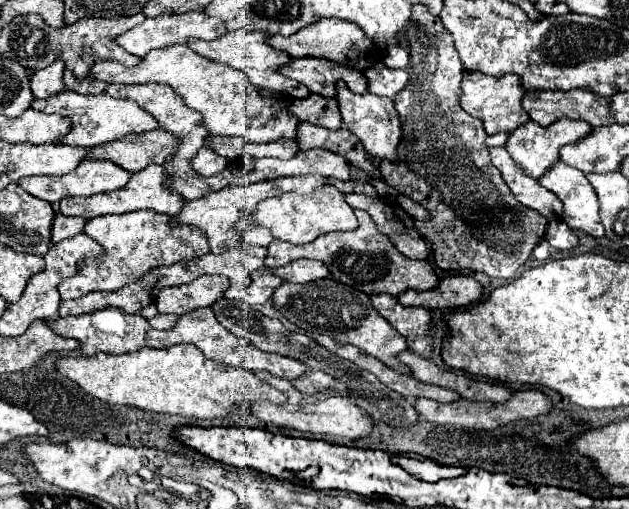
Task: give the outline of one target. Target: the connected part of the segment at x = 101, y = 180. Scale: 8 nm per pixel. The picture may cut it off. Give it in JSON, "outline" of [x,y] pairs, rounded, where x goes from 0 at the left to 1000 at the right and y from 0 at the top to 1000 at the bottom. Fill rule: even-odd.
{"outline":[[[137,312],[130,316],[114,340],[108,344],[76,344],[76,348],[38,348],[29,356],[29,363],[45,375],[51,387],[70,391],[79,403],[92,407],[92,399],[102,387],[140,387],[140,383],[153,383],[153,379],[169,379],[169,375],[181,375],[191,371],[194,363],[203,360],[210,340],[203,340],[200,332],[191,332],[191,324],[184,324],[181,316],[172,312]]]}

